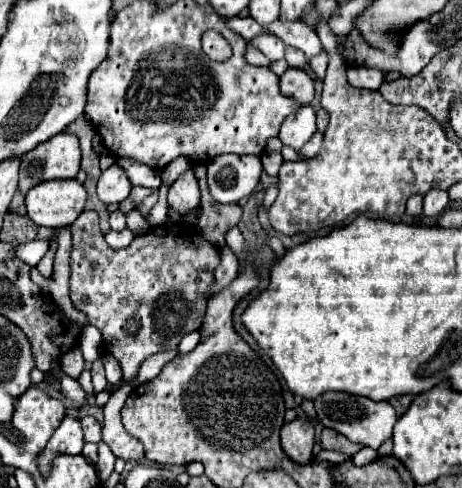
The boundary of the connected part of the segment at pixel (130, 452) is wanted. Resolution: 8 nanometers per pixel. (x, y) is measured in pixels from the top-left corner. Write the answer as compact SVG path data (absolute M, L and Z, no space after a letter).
M122 384L110 398L110 402L104 406L104 424L102 424L102 440L112 448L116 458L128 460L142 460L144 458L144 446L142 442L132 434L128 434L120 422L120 410L132 392L130 384Z

